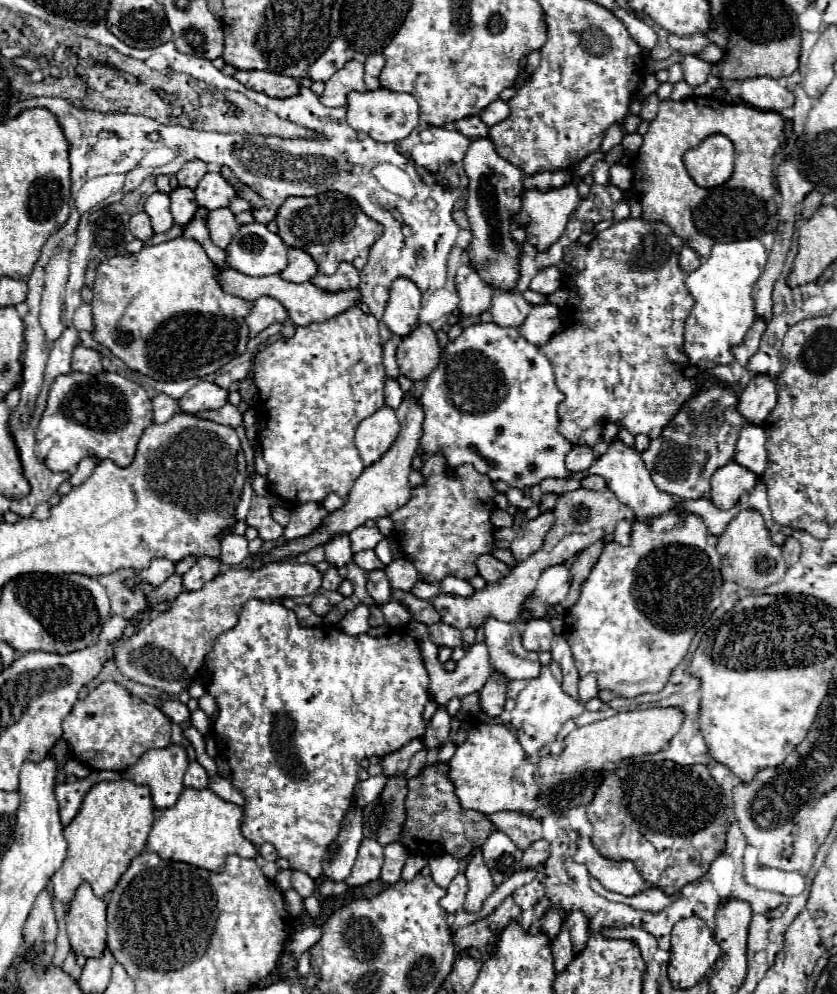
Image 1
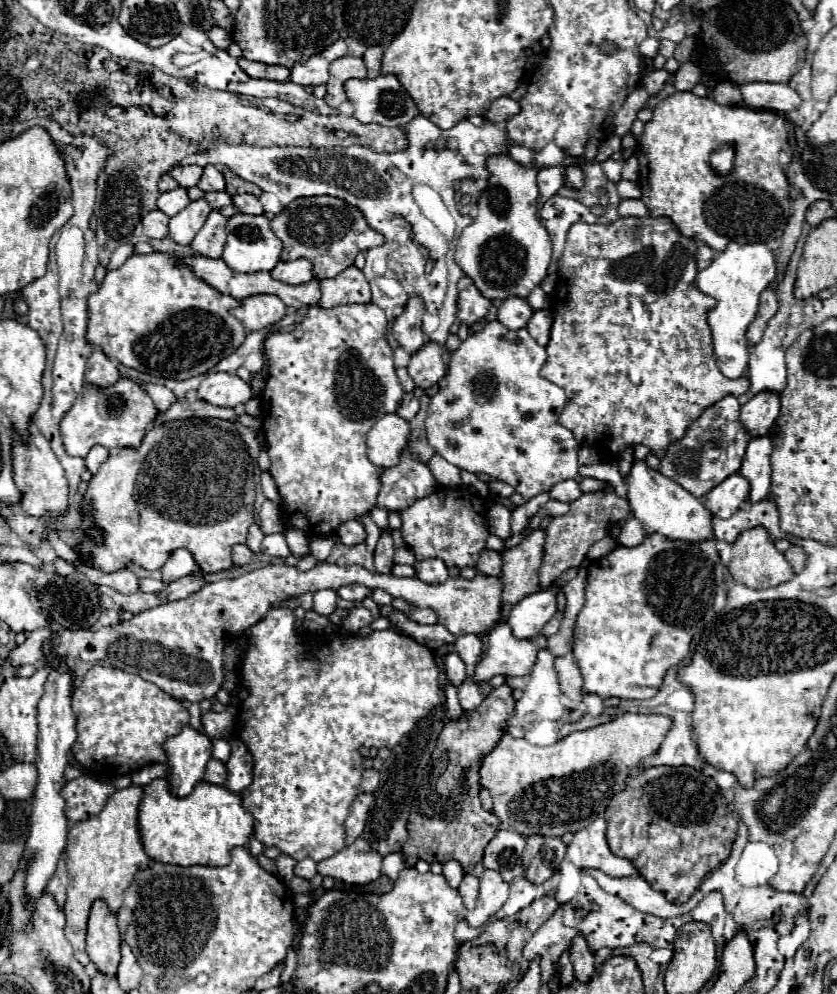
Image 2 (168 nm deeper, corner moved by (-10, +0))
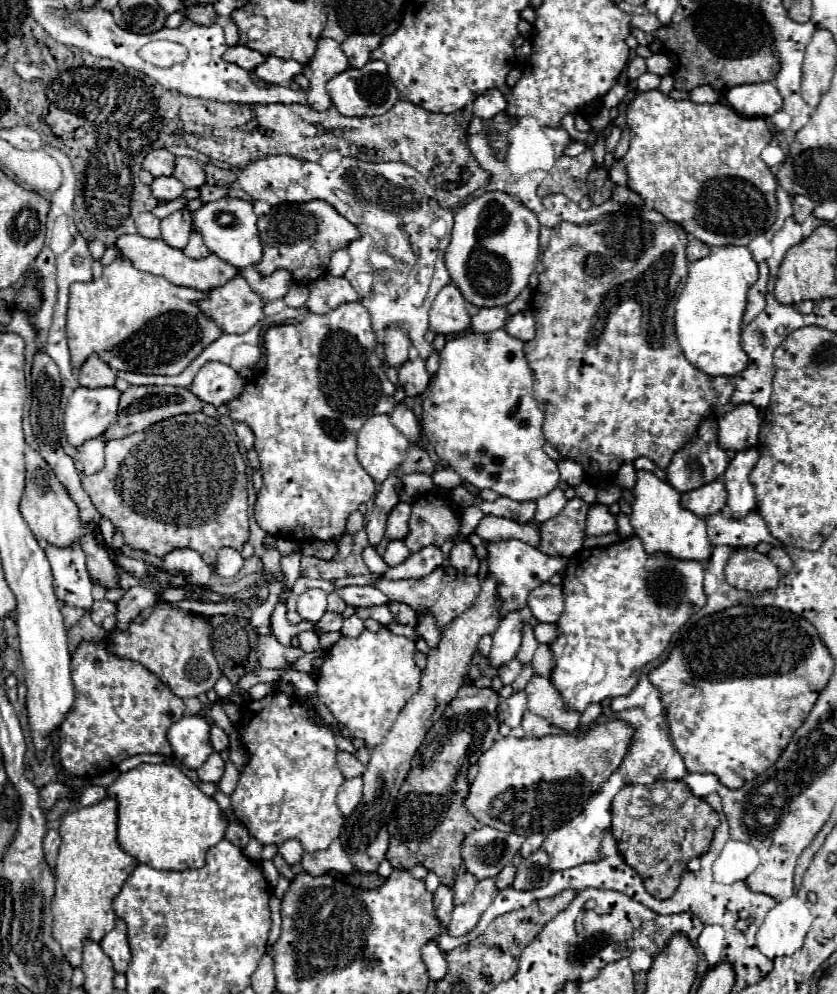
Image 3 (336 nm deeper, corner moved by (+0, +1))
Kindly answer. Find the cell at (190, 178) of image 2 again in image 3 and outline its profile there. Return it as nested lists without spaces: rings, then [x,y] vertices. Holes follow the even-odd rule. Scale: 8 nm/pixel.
[[[166,149],[150,151],[150,153],[144,157],[142,167],[144,167],[146,171],[150,171],[154,177],[172,175],[172,171],[174,171],[174,155],[168,153]]]

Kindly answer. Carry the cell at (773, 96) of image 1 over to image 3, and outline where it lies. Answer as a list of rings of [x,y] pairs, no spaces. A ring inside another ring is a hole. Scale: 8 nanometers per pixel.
[[[772,81],[732,87],[726,101],[744,117],[770,117],[782,109],[782,97]]]

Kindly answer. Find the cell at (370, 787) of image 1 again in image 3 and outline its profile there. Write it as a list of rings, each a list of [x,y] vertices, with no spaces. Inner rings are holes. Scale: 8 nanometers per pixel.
[[[338,751],[336,755],[338,755],[340,771],[342,771],[342,775],[344,775],[346,779],[350,779],[350,777],[358,777],[358,775],[364,773],[366,767],[364,767],[354,755],[350,755],[350,753],[346,753],[346,751]]]

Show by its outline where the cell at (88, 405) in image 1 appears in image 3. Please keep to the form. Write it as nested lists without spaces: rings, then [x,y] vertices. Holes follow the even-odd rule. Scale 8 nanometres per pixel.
[[[78,387],[64,409],[64,431],[68,443],[78,447],[88,439],[100,437],[116,421],[120,391],[116,387],[88,389]]]

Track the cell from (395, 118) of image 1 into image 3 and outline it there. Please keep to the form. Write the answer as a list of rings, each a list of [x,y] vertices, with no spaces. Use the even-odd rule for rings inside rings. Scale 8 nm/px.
[[[368,61],[362,69],[346,69],[342,73],[338,73],[334,79],[328,81],[326,91],[334,103],[334,107],[346,115],[346,117],[376,117],[376,115],[384,115],[386,111],[390,111],[394,107],[394,103],[400,99],[396,87],[392,85],[386,65],[384,61]]]

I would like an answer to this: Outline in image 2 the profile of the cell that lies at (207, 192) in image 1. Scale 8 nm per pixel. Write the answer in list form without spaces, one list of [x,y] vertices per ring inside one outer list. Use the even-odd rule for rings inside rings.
[[[206,166],[198,182],[198,188],[202,192],[220,192],[220,190],[226,190],[226,180],[216,166]]]

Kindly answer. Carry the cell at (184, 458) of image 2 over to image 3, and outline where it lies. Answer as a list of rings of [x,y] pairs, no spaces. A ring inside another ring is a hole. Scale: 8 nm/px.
[[[204,413],[176,415],[150,425],[146,431],[106,441],[104,469],[96,475],[82,477],[82,485],[96,509],[122,531],[130,547],[158,557],[188,547],[198,551],[208,565],[216,563],[218,549],[232,547],[242,551],[250,537],[246,483],[246,465],[234,435],[218,419]]]

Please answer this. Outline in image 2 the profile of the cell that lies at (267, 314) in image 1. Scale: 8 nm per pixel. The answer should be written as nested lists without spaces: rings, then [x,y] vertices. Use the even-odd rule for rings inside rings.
[[[256,294],[242,300],[242,304],[234,310],[230,310],[238,320],[244,322],[246,332],[258,332],[266,326],[276,324],[282,320],[288,312],[286,304],[278,296],[268,294]]]

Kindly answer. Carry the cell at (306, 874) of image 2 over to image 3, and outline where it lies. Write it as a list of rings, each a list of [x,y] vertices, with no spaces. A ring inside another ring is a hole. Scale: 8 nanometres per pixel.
[[[288,839],[288,841],[284,841],[284,845],[280,845],[278,847],[278,851],[280,851],[280,855],[288,861],[288,863],[298,863],[300,861],[300,855],[302,855],[302,845],[300,845],[300,841],[296,841],[296,839]]]

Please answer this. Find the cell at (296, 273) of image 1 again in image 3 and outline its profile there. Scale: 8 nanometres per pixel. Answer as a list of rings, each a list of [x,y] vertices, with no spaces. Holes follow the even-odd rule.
[[[248,265],[248,267],[240,269],[240,275],[248,281],[248,285],[252,287],[254,293],[260,293],[260,299],[264,303],[282,299],[288,293],[290,285],[292,285],[292,275],[288,271],[276,271],[268,277],[262,277],[254,269],[254,265]]]

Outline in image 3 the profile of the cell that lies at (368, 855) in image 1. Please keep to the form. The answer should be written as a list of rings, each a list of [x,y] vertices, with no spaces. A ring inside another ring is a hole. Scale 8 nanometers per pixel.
[[[336,839],[332,841],[332,845],[328,849],[322,851],[314,851],[314,853],[302,853],[300,865],[304,867],[304,871],[308,871],[310,875],[324,875],[328,871],[336,871],[336,873],[352,873],[352,863],[346,855],[346,851],[342,849],[342,843]]]

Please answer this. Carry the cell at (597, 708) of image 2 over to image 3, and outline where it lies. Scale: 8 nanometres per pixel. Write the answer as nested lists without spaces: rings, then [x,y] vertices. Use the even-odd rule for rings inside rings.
[[[590,705],[584,713],[582,713],[582,719],[580,719],[580,725],[582,727],[590,727],[602,713],[602,707],[600,705]]]

